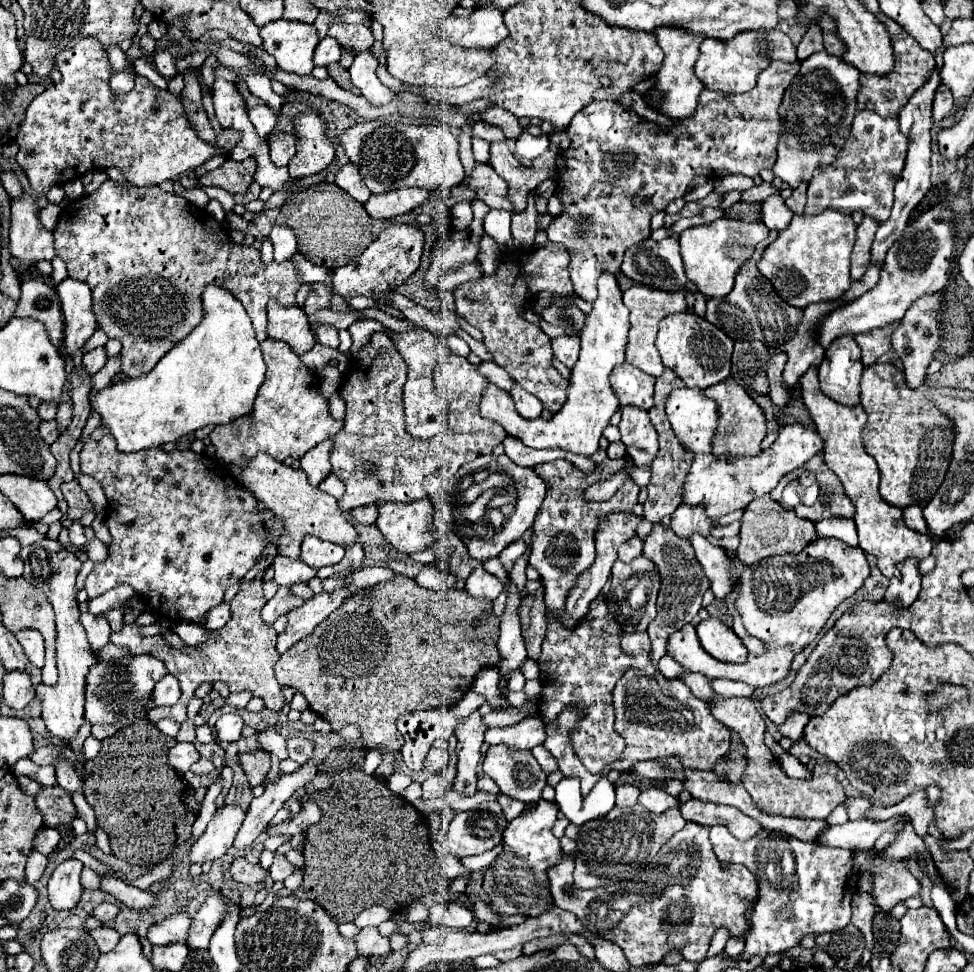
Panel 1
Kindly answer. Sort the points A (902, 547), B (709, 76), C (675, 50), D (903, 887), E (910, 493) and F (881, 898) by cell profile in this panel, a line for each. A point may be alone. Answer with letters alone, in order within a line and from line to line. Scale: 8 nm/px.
A
B
C
D F
E

